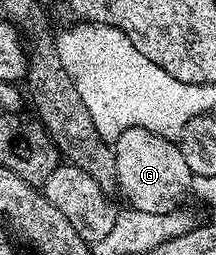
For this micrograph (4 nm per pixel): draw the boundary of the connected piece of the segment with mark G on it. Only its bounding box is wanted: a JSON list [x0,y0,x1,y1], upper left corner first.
[113,126,192,213]

